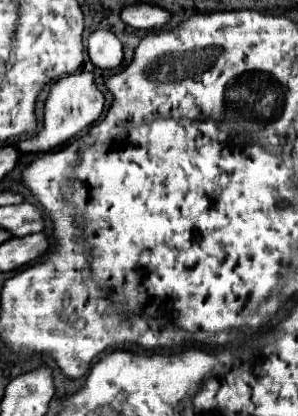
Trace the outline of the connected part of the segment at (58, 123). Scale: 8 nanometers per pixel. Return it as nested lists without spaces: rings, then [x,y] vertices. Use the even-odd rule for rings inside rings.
[[[82,71],[66,75],[54,83],[44,105],[44,129],[26,141],[20,141],[18,149],[24,153],[48,153],[54,147],[60,147],[74,139],[80,131],[86,131],[102,115],[104,109],[104,93],[96,85],[96,77],[96,71]]]

